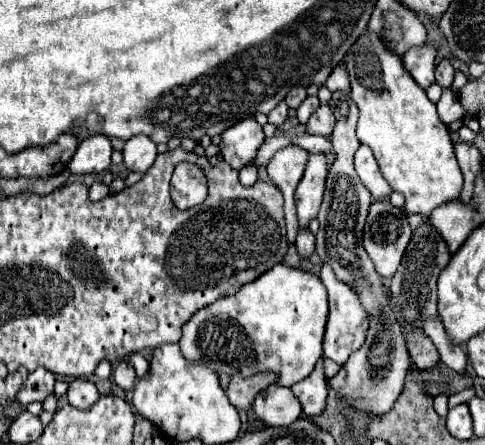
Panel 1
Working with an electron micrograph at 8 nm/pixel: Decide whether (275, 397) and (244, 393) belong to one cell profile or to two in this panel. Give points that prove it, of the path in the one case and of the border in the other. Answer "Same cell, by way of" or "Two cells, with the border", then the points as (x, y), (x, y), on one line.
Two cells, with the border (262, 424), (261, 420), (258, 420), (253, 415), (251, 409), (252, 400), (264, 388), (271, 386), (274, 382)

